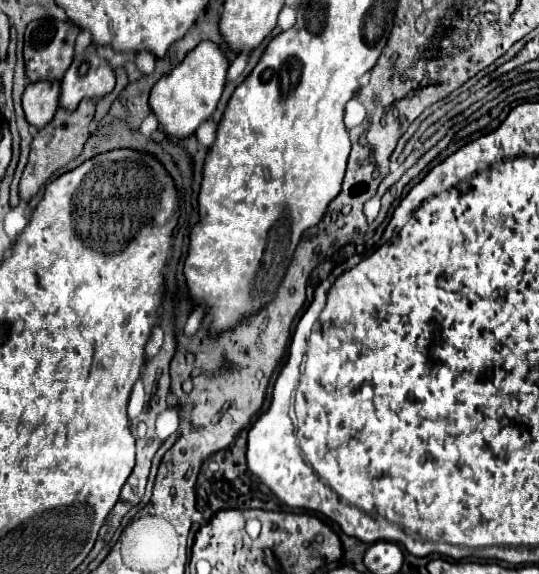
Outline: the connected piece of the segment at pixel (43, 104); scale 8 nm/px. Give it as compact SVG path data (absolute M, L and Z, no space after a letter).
M52 82L28 84L22 96L22 108L24 108L28 124L36 130L44 128L56 114L58 98L60 98L58 84L52 84Z

